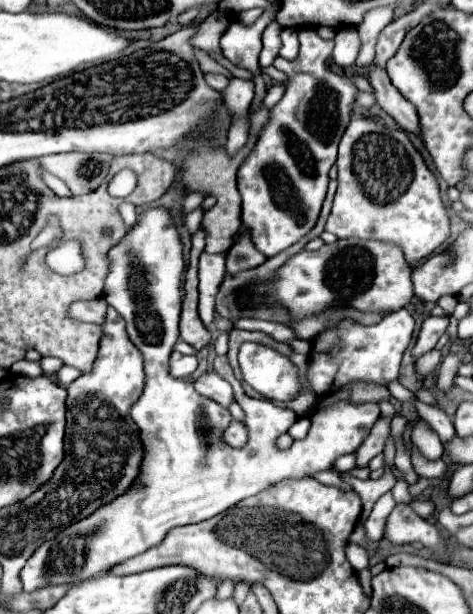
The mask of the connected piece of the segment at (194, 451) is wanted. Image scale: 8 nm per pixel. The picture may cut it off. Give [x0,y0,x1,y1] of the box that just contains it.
[20,209,380,593]

